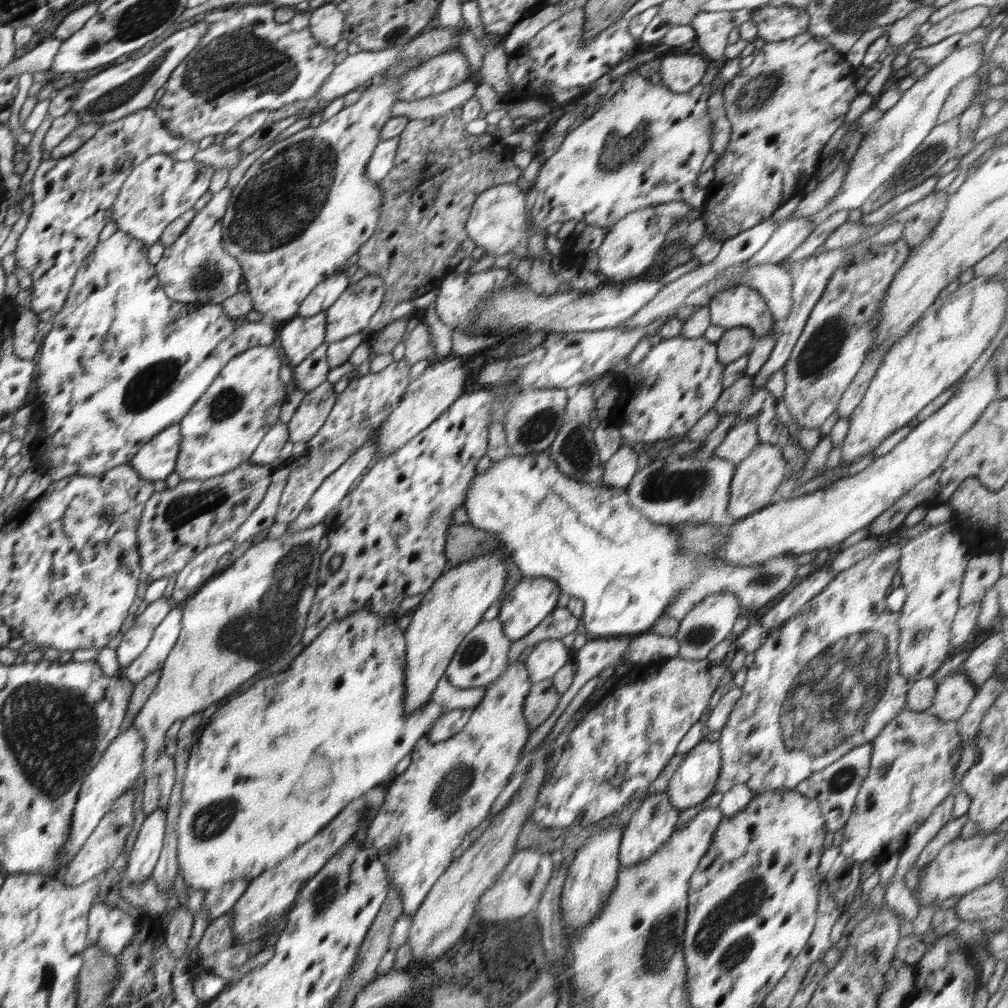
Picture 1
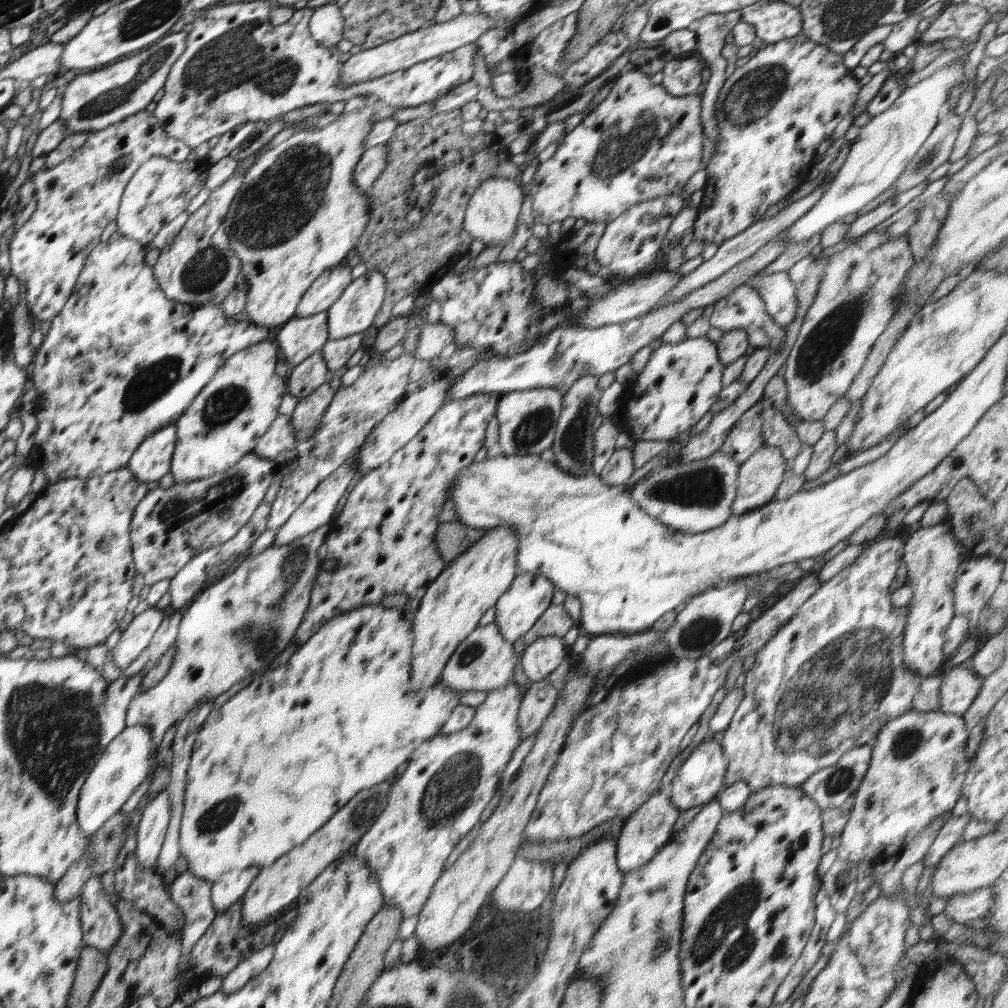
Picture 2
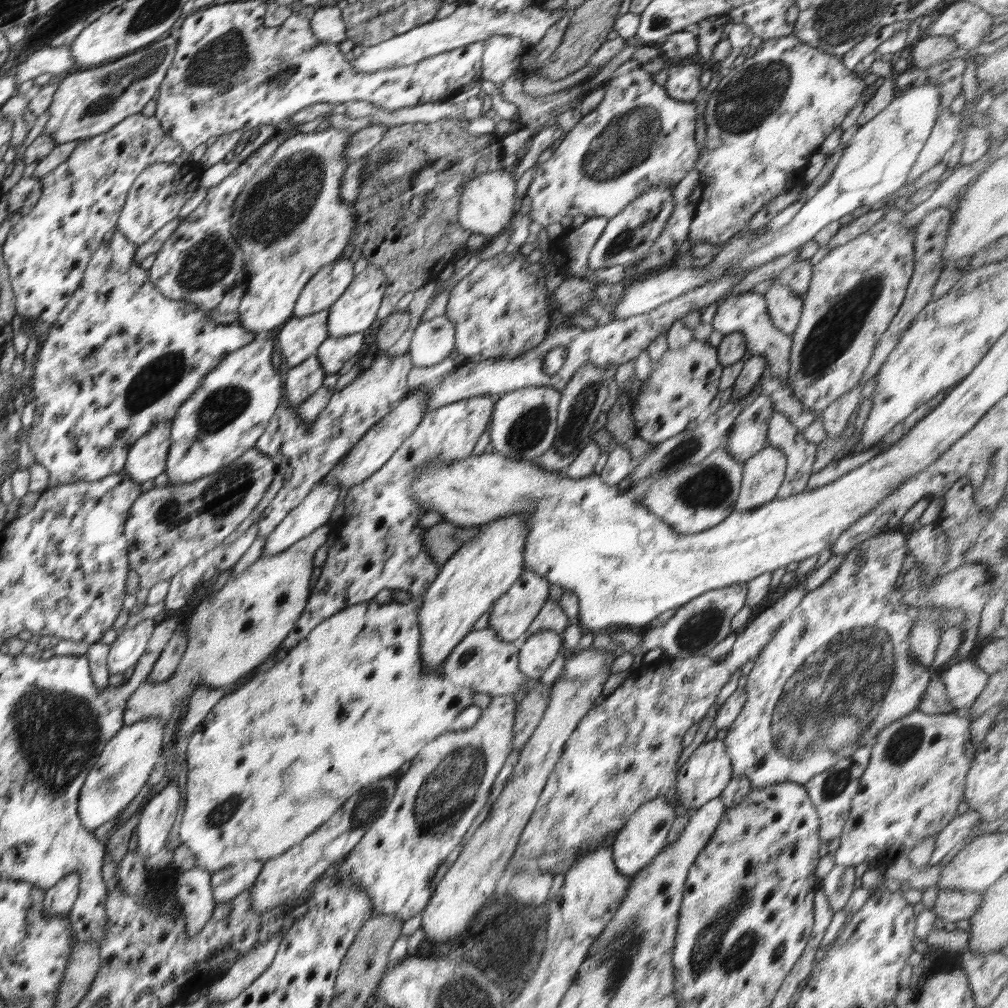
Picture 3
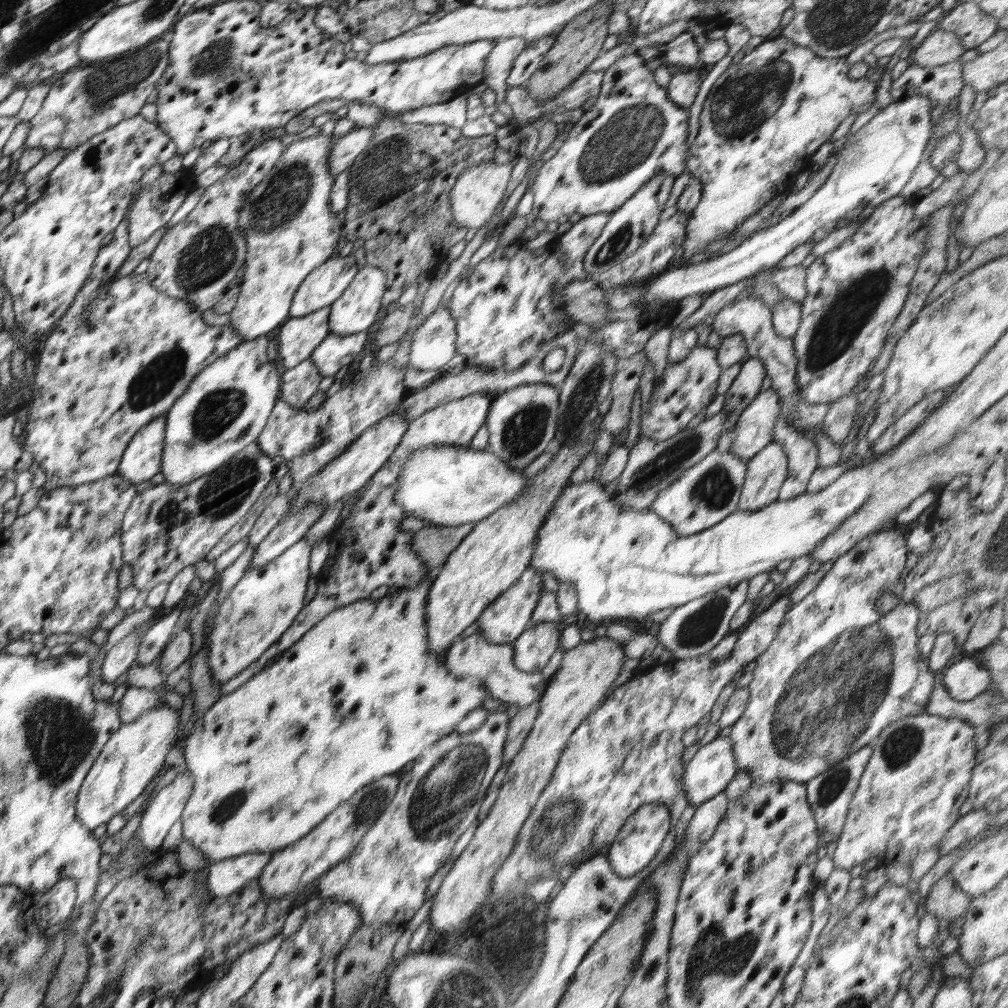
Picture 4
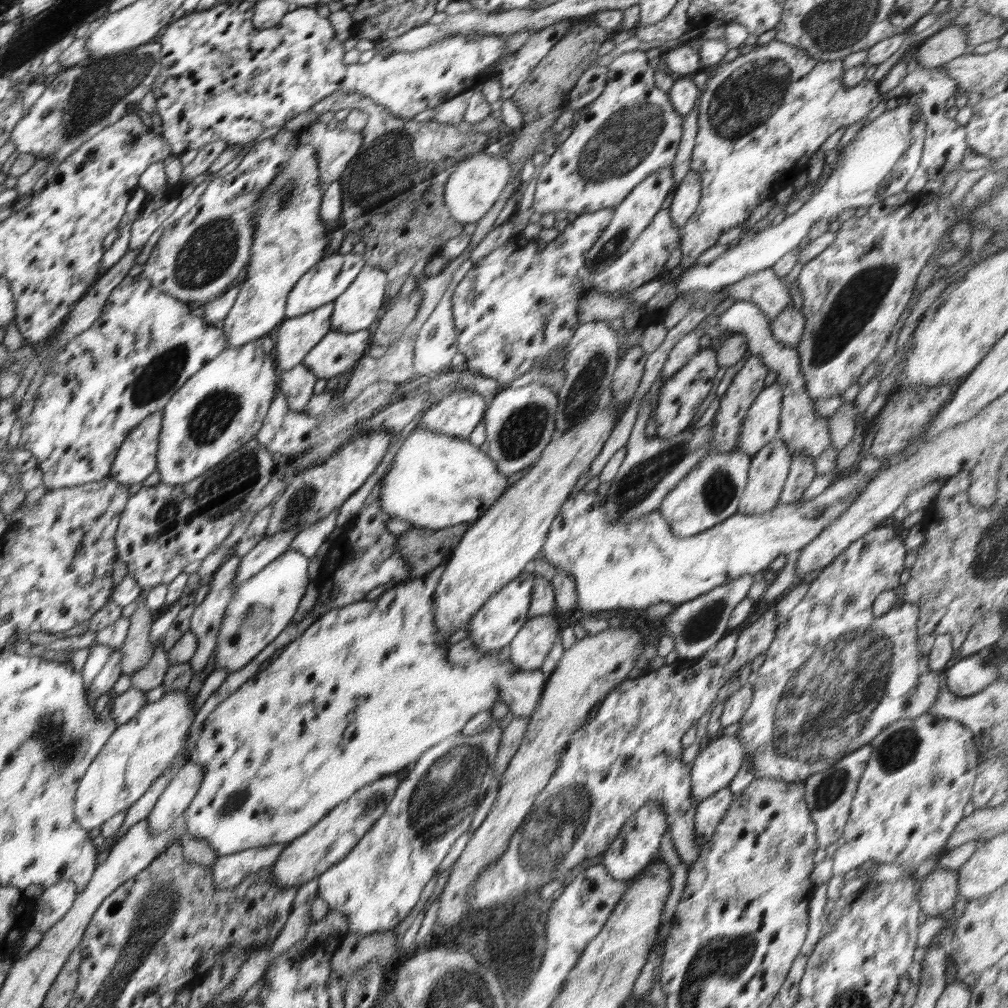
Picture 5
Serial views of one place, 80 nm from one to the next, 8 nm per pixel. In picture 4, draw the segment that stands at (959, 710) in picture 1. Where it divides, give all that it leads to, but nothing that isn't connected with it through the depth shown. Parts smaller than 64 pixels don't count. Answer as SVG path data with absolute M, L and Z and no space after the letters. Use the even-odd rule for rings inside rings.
M967 656L948 665L940 675L948 694L958 702L974 700L975 696L990 688L992 683L991 672L980 660L975 661Z

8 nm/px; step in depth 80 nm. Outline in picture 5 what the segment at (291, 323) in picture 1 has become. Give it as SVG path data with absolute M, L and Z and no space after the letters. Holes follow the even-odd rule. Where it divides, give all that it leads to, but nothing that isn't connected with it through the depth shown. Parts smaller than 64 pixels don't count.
M327 302L281 323L273 349L279 374L302 363L310 350L331 331L333 308L334 302Z

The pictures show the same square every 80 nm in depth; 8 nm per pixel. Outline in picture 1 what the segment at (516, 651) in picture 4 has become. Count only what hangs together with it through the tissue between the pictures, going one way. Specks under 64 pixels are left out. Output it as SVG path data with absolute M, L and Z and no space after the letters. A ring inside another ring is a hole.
M560 639L541 641L525 659L529 679L536 684L551 678L562 666L568 664L568 656L570 652Z

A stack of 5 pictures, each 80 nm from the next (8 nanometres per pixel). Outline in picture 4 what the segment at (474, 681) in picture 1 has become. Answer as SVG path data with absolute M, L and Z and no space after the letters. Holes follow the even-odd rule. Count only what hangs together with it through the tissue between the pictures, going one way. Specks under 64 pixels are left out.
M475 633L468 638L460 638L450 646L444 658L445 667L450 674L459 679L468 677L486 679L490 696L509 705L515 704L522 709L534 703L537 696L541 696L545 680L539 672L525 673L514 666L513 647L513 644L492 644L486 637Z

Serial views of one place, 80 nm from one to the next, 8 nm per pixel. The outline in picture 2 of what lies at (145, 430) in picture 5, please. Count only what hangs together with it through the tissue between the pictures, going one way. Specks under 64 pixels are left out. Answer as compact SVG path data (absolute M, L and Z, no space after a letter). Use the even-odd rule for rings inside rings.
M176 425L159 428L150 435L150 440L142 448L134 451L134 460L129 460L127 467L132 469L139 481L159 480L170 470L173 452L177 444Z

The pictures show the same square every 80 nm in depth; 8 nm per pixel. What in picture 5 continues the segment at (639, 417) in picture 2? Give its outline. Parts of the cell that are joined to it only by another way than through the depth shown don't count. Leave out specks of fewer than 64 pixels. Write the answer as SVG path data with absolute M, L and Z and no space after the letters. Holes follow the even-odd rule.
M711 347L699 350L674 376L664 381L658 394L659 405L656 406L656 434L660 438L672 438L686 430L696 416L698 408L710 394L718 370L717 352Z

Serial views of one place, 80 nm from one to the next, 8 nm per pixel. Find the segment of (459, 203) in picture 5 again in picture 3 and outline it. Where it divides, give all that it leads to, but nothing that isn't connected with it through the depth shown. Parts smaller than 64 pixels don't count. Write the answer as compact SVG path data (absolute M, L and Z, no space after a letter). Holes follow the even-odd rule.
M511 169L488 172L486 175L474 177L461 190L461 202L458 205L458 225L467 232L482 235L487 242L500 236L511 224L518 211L520 200L515 200L516 179Z

